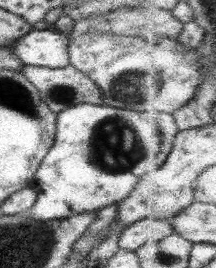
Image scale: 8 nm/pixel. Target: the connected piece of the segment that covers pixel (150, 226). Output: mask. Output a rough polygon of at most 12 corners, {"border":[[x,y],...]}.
{"border":[[137,220],[124,228],[119,249],[134,252],[175,230],[169,220]]}

